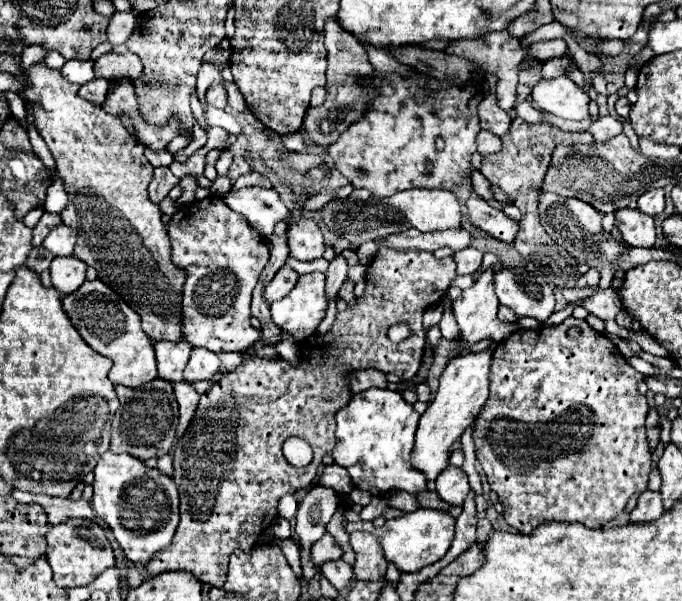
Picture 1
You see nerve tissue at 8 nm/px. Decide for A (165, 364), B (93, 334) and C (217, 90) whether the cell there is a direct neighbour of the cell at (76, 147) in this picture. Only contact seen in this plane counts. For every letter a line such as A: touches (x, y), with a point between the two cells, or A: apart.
A: touches (169, 341)
B: touches (129, 305)
C: apart

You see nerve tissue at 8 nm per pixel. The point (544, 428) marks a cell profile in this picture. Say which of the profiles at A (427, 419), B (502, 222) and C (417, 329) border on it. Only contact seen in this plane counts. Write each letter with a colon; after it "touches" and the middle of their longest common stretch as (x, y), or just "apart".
A: touches (490, 384)
B: apart
C: apart

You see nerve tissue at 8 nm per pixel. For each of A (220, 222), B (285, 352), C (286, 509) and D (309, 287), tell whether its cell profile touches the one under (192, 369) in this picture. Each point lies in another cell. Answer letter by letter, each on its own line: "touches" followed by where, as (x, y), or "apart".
A: touches (207, 349)
B: apart
C: apart
D: apart

